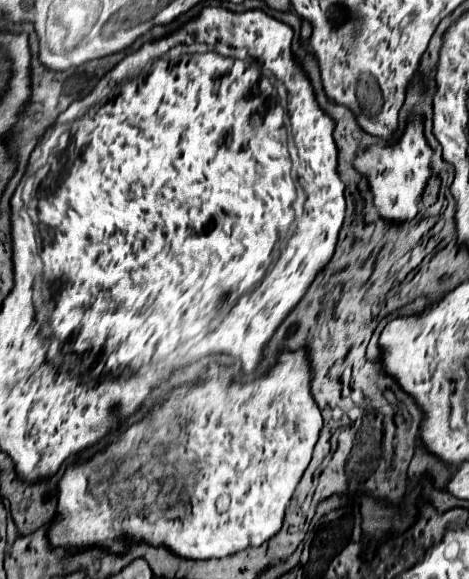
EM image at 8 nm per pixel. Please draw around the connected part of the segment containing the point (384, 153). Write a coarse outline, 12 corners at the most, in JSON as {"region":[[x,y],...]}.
{"region":[[423,118],[395,146],[371,146],[369,174],[381,216],[411,220],[431,178]]}

